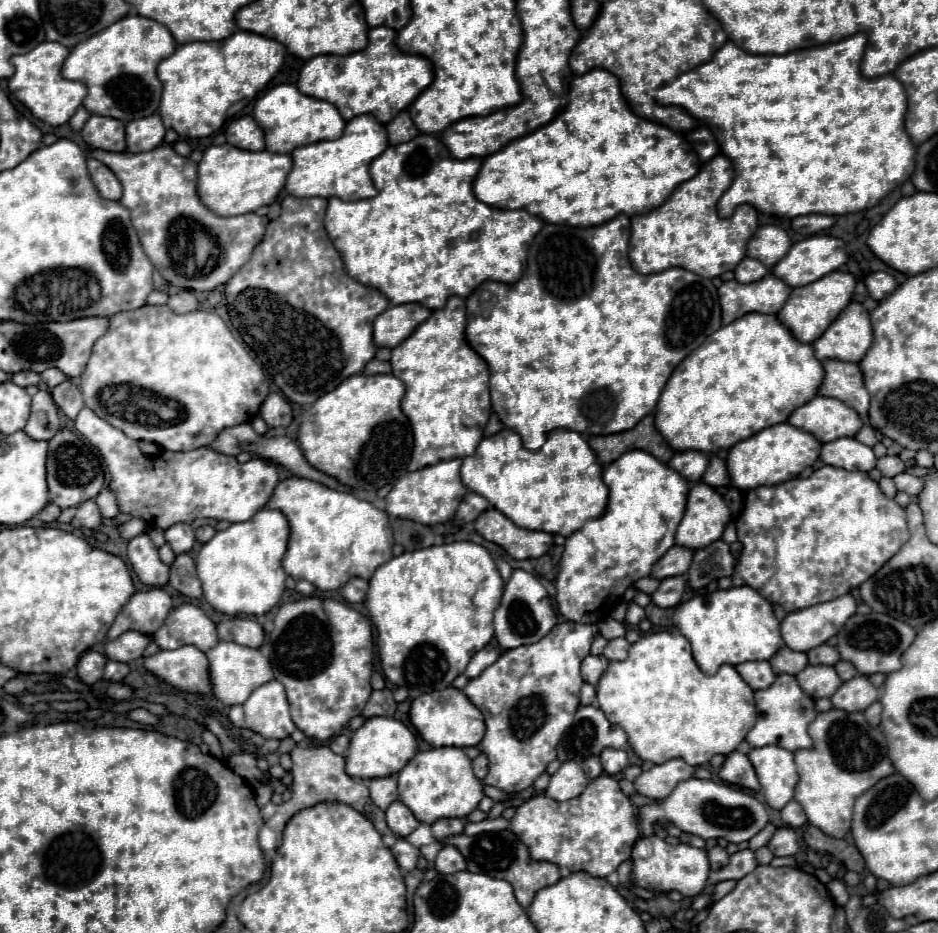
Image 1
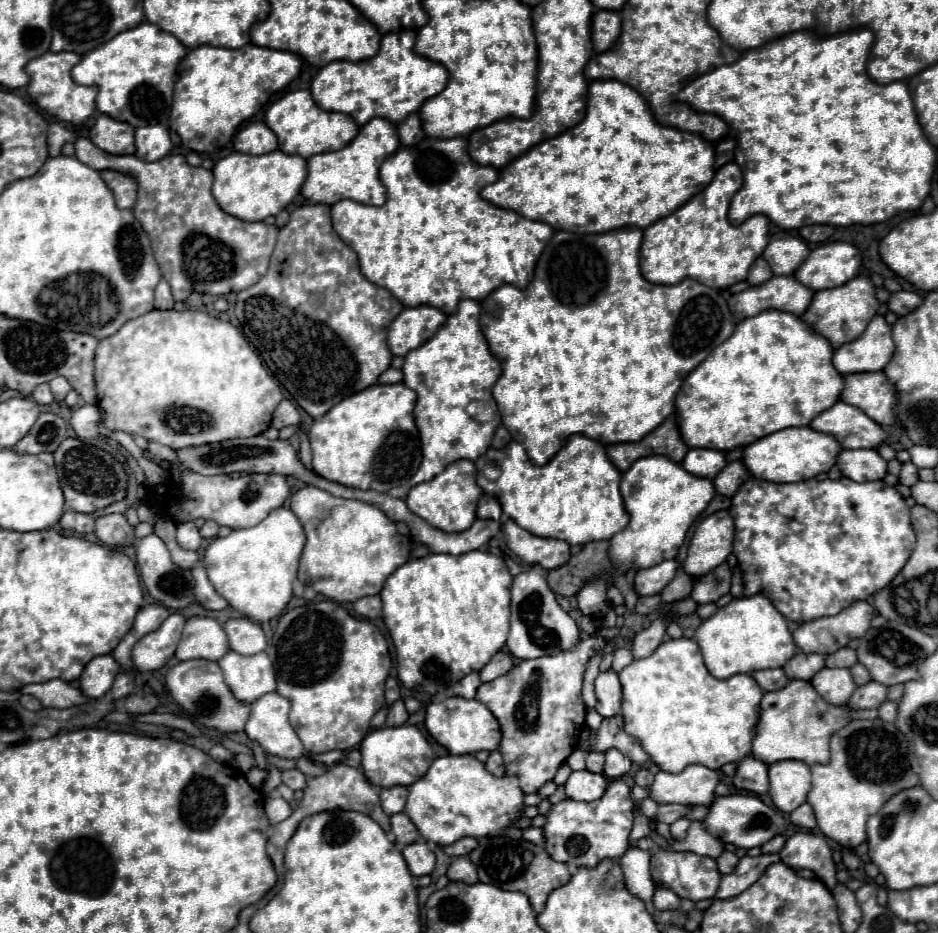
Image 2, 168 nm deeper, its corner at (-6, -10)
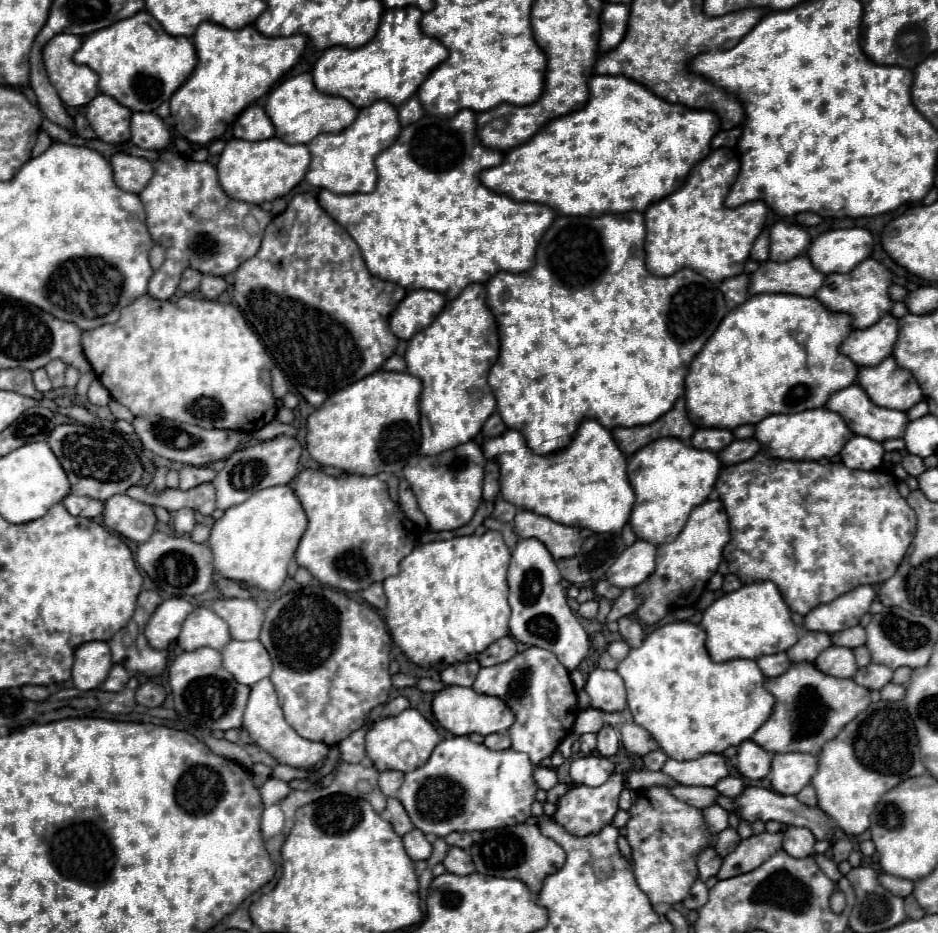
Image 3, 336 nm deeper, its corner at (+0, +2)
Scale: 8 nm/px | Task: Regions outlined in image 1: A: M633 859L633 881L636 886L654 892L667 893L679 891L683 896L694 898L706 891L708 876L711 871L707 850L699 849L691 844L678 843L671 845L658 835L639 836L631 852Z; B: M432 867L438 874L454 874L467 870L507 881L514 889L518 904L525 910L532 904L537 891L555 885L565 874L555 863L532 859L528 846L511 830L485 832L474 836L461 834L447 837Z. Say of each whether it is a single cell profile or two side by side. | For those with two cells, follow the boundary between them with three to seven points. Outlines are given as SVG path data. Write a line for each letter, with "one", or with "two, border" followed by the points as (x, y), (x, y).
A: one
B: two, border (443, 844), (453, 844), (459, 850), (467, 869)

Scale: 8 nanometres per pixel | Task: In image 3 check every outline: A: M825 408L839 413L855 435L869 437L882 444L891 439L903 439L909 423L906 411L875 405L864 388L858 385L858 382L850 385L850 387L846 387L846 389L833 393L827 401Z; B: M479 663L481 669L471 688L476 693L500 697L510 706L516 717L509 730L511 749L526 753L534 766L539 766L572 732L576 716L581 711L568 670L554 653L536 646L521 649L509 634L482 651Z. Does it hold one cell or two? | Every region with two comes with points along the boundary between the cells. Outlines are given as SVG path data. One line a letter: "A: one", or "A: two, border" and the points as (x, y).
A: one
B: two, border (520, 648), (508, 660), (481, 668)

